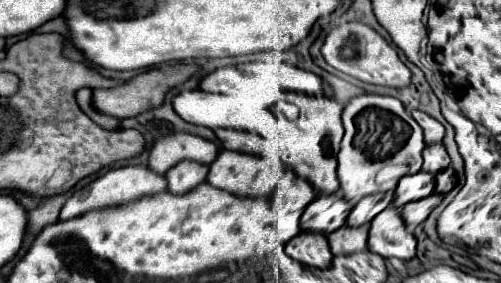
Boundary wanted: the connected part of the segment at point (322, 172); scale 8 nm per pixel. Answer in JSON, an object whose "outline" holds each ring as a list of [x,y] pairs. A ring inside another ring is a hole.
{"outline":[[[284,93],[286,101],[300,107],[300,117],[296,121],[288,121],[280,117],[282,125],[294,125],[290,129],[288,145],[284,147],[282,161],[300,177],[308,179],[312,187],[320,193],[334,193],[338,189],[336,179],[336,153],[340,151],[340,141],[344,135],[342,127],[342,111],[344,103],[336,101],[332,95],[296,95],[296,93]]]}

